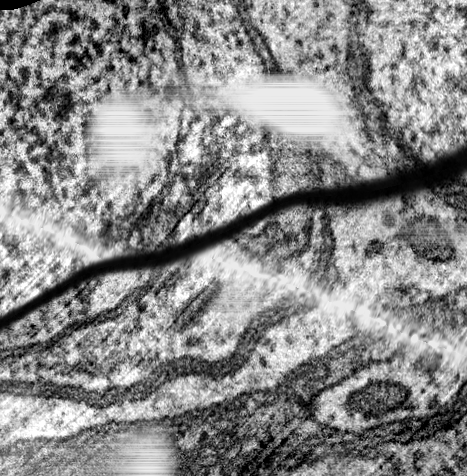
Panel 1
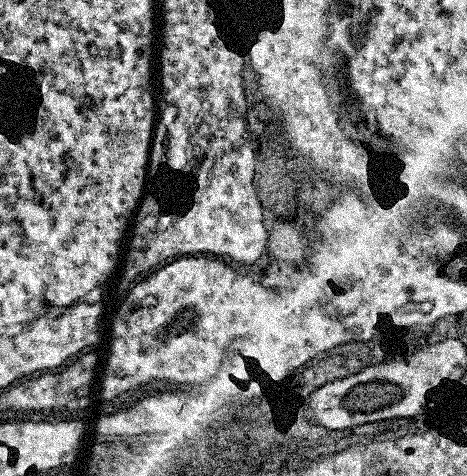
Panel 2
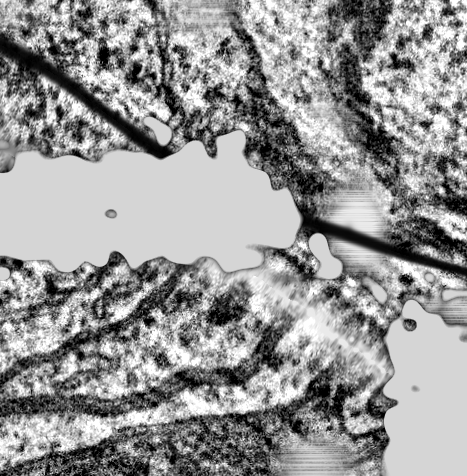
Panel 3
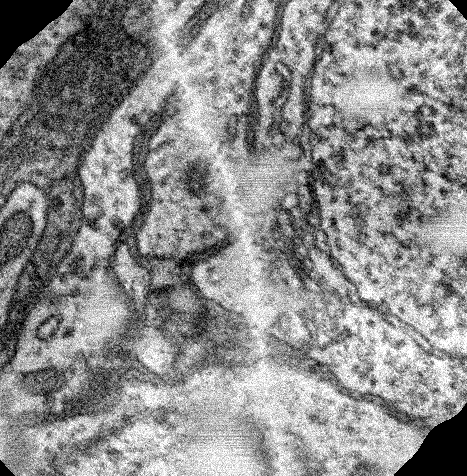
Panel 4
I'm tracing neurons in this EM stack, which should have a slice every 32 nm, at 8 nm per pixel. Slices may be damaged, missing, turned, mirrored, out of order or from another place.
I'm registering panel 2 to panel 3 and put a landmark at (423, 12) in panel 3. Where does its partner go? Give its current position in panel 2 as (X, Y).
(416, 14)

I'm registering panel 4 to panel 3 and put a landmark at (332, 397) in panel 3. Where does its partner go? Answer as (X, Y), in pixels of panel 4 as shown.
(61, 193)

